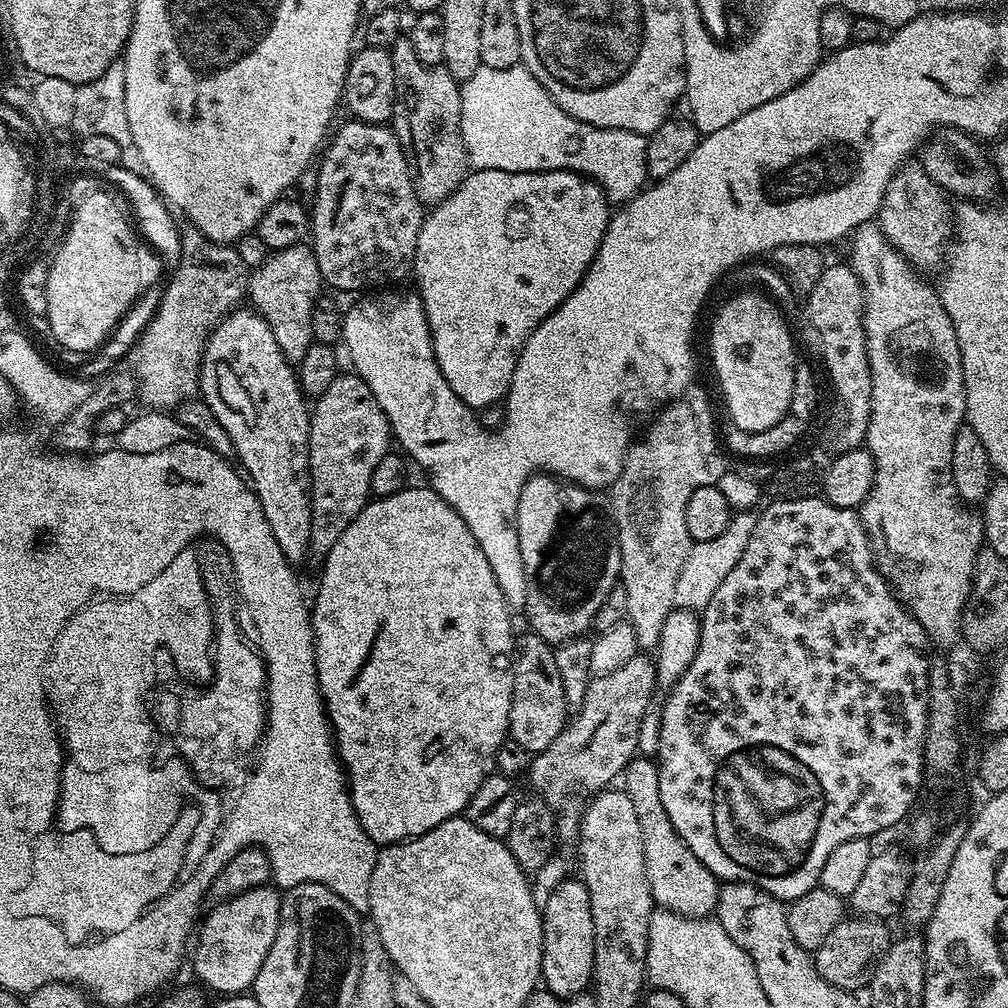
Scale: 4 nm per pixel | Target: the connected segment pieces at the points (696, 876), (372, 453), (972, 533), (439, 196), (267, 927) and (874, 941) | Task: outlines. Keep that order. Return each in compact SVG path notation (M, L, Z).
M637 755L624 767L622 790L630 798L642 826L642 850L646 854L646 878L650 878L650 890L657 905L668 912L678 912L683 916L708 918L715 913L716 899L720 884L706 865L682 842L666 806L662 806L662 794L658 787L659 763L647 756Z
M348 370L345 376L344 373L336 375L326 394L315 397L308 418L308 449L312 475L312 517L308 551L313 557L316 555L316 558L322 558L330 554L330 546L334 546L338 538L342 538L342 530L346 530L346 526L350 526L350 522L358 518L370 499L370 477L374 474L374 466L378 466L379 460L388 453L393 440L382 406L378 406L374 394L370 394L370 386L366 386L366 382L362 382L355 371Z
M869 222L860 225L851 233L852 260L850 267L858 274L864 287L864 337L866 338L868 365L870 366L870 422L864 435L864 444L868 453L874 458L874 486L859 509L860 521L868 532L868 541L872 547L872 556L876 559L876 566L884 576L884 581L892 587L900 603L907 608L908 613L922 626L929 641L936 644L952 644L960 636L960 619L964 613L964 606L972 589L972 574L974 562L980 549L985 547L984 522L979 511L961 500L958 490L952 484L949 473L952 470L952 455L954 454L954 434L958 434L960 425L965 423L966 398L964 397L964 379L962 378L962 354L958 346L958 338L954 334L954 322L950 322L950 314L946 314L946 306L942 306L940 293L932 288L906 260L895 247L884 237L879 223Z
M411 39L395 40L390 51L394 62L394 114L390 127L408 156L418 198L425 205L435 206L443 202L470 171L460 129L462 84L448 73L447 68L422 62Z
M265 886L251 888L229 900L221 900L212 909L208 917L203 917L199 925L200 937L196 940L196 961L192 968L201 980L201 985L206 984L213 988L216 994L244 994L251 989L258 978L258 970L262 970L262 962L266 962L266 954L270 954L270 946L274 946L274 934L278 934L280 921L280 902L282 896L275 887Z
M859 914L853 917L853 920L840 920L838 926L830 930L826 942L822 942L820 949L814 953L818 974L822 974L822 978L830 982L830 986L845 988L848 992L856 992L867 985L872 979L876 964L882 958L882 954L886 954L888 945L894 939L893 933L888 933L888 928L884 925L887 923L883 919Z

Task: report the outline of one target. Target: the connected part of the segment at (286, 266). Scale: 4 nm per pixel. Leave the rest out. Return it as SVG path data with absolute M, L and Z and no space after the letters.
M307 243L269 251L265 260L248 273L247 299L251 307L266 318L270 330L274 330L278 346L282 346L282 354L286 354L294 366L302 362L306 350L314 342L311 332L312 311L321 295L318 258Z

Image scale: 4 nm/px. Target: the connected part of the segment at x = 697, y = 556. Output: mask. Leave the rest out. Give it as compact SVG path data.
M739 511L733 515L730 526L726 530L707 542L694 542L688 552L688 558L680 568L678 586L674 586L674 602L676 608L686 608L689 612L699 613L714 598L714 590L722 586L727 574L738 564L750 536L754 532L757 515L753 511Z

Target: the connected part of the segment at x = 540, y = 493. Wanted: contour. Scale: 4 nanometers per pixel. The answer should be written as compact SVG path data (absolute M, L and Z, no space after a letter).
M534 474L522 486L522 494L518 498L518 510L516 511L516 533L518 534L518 546L522 550L522 566L528 579L526 586L526 606L523 611L528 615L527 627L537 636L544 639L547 644L553 646L562 644L566 640L574 640L585 635L594 622L594 614L598 614L598 606L606 602L610 590L617 587L620 578L620 547L616 537L616 524L612 521L610 500L603 491L591 488L582 488L579 484L569 484L551 474Z

